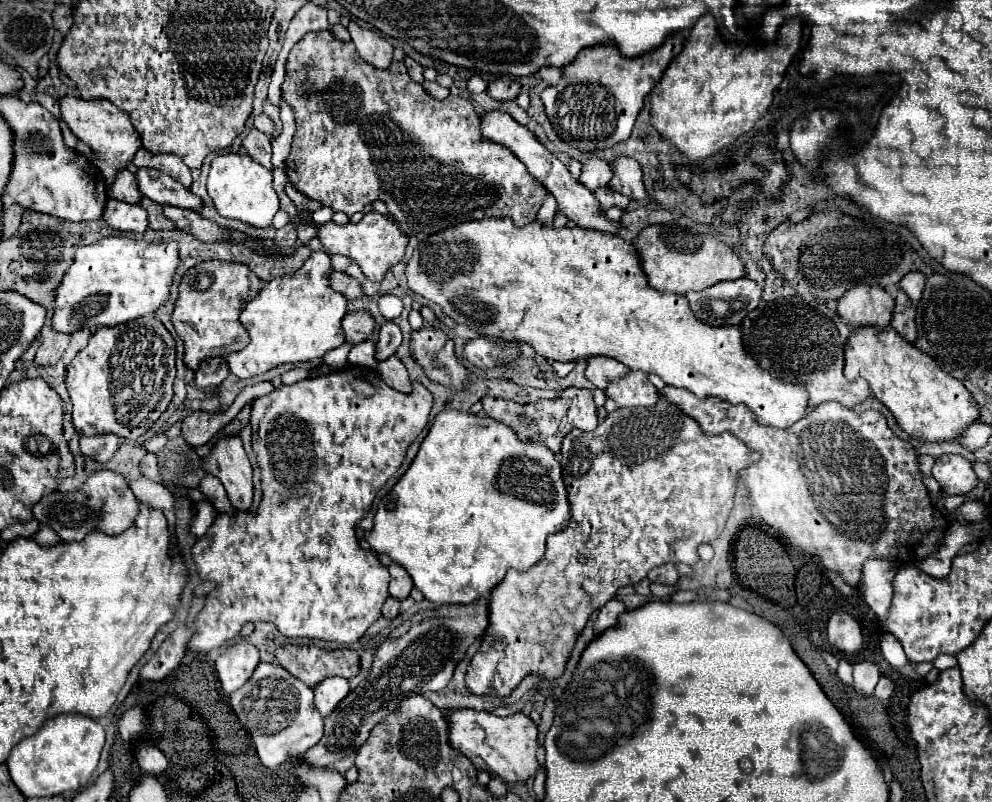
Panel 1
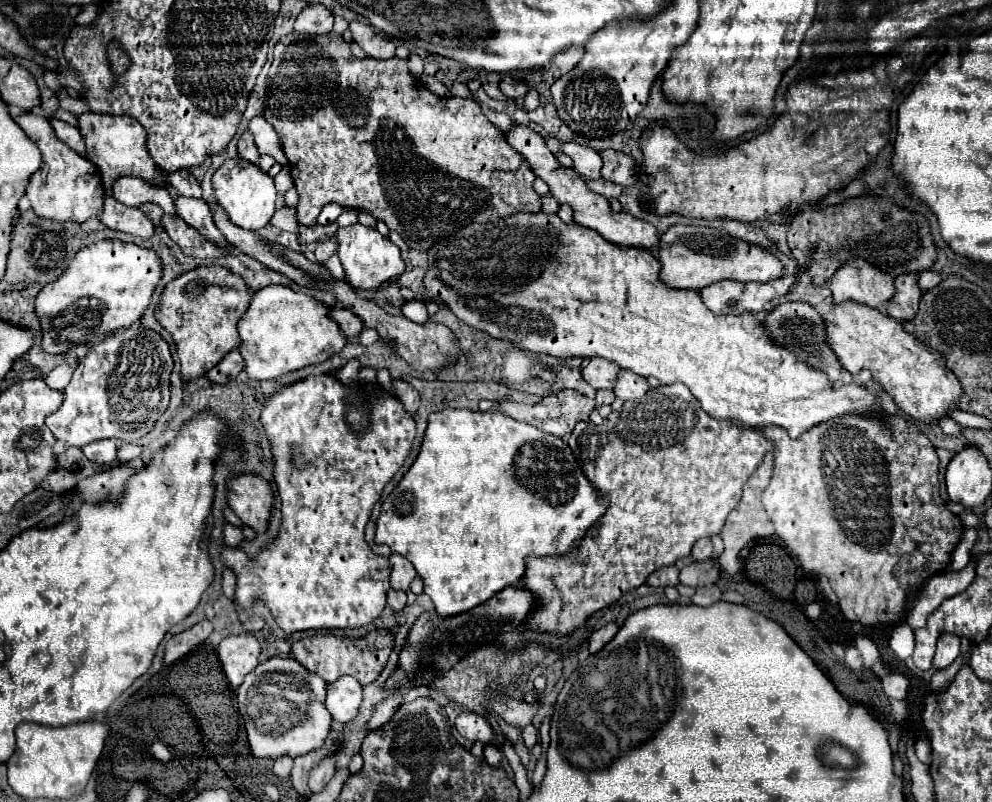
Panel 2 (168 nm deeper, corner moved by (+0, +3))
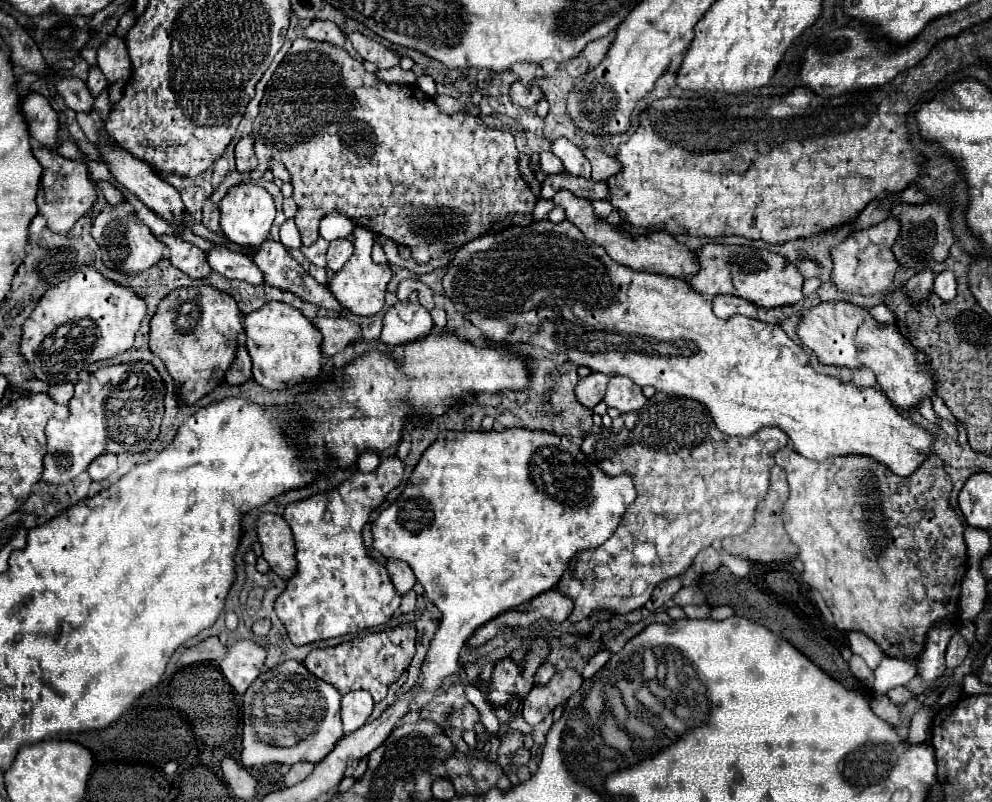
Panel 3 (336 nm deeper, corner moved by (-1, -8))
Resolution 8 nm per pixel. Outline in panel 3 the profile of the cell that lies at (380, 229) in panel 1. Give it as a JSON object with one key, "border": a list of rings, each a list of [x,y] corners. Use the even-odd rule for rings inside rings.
{"border":[[[355,228],[353,230],[353,244],[355,244],[355,252],[353,256],[347,260],[347,264],[335,272],[335,276],[329,280],[327,288],[331,290],[331,294],[341,302],[341,306],[345,310],[349,310],[351,314],[357,316],[373,316],[377,314],[383,304],[385,304],[385,288],[387,282],[391,280],[391,270],[387,264],[375,264],[371,260],[371,246],[373,246],[373,232],[369,232],[367,228]]]}

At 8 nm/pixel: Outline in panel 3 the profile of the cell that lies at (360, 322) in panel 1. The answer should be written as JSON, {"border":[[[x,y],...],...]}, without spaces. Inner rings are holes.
{"border":[[[315,318],[313,324],[321,332],[321,354],[325,358],[331,358],[339,350],[343,350],[347,344],[359,338],[361,328],[347,320],[347,318]]]}

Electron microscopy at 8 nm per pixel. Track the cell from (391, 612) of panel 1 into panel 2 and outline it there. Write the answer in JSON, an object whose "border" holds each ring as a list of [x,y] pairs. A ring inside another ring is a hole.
{"border":[[[388,591],[388,607],[392,611],[402,611],[406,607],[406,593],[404,591]]]}

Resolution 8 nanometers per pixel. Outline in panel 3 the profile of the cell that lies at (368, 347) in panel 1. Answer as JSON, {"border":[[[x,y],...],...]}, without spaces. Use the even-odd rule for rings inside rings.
{"border":[[[363,452],[361,456],[359,456],[359,460],[357,460],[357,468],[361,470],[361,472],[373,472],[375,468],[379,466],[379,454],[377,452]]]}

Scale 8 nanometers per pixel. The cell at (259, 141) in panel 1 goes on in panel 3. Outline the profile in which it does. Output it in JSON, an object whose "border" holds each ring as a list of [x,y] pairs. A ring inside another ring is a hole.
{"border":[[[243,136],[235,146],[235,162],[239,172],[251,172],[257,168],[257,158],[253,152],[253,138]]]}

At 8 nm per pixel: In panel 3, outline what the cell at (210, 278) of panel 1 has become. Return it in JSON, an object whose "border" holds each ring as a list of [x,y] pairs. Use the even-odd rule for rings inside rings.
{"border":[[[213,286],[177,288],[159,302],[155,316],[151,318],[149,350],[163,360],[177,386],[177,396],[183,402],[195,404],[223,382],[225,372],[235,358],[241,328],[239,308],[225,292],[219,292]]]}

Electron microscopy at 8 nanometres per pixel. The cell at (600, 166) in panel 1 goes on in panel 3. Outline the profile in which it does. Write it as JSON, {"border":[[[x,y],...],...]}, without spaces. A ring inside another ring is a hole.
{"border":[[[559,138],[551,144],[551,152],[563,162],[563,170],[571,176],[583,176],[583,178],[591,178],[591,166],[587,162],[587,158],[583,156],[583,152],[569,142],[567,138]]]}

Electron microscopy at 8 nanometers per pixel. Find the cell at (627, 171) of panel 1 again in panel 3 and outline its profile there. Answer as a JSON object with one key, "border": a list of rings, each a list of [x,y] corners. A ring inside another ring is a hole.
{"border":[[[585,148],[583,154],[591,162],[591,180],[595,180],[595,182],[603,182],[603,180],[607,180],[609,176],[615,176],[621,170],[619,162],[615,162],[615,158],[607,156],[601,150]]]}

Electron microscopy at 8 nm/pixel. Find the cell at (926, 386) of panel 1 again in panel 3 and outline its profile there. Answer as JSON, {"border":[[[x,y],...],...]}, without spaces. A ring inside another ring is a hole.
{"border":[[[821,302],[813,308],[803,310],[803,318],[797,324],[795,334],[801,344],[821,360],[821,364],[871,368],[885,396],[903,410],[917,406],[921,398],[935,392],[935,378],[925,364],[925,354],[915,350],[899,334],[895,324],[879,324],[869,314],[869,310],[859,308],[851,302]]]}

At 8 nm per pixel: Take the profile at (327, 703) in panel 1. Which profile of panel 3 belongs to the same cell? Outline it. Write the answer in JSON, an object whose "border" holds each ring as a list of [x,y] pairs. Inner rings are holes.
{"border":[[[357,690],[357,692],[349,692],[343,696],[341,700],[341,718],[343,718],[343,728],[345,734],[355,732],[357,728],[361,728],[367,718],[373,712],[373,698],[369,692],[365,690]]]}

